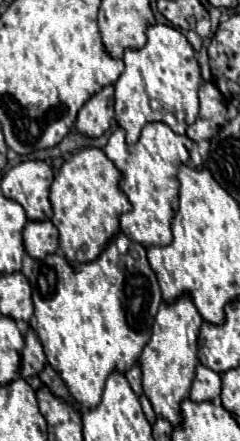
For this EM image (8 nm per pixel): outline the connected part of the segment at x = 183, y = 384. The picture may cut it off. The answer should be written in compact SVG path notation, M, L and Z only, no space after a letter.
M180 295L172 303L162 301L154 319L152 337L140 355L142 389L150 399L156 415L168 419L172 425L180 423L180 401L188 399L194 371L198 365L198 331L202 317L188 295Z

